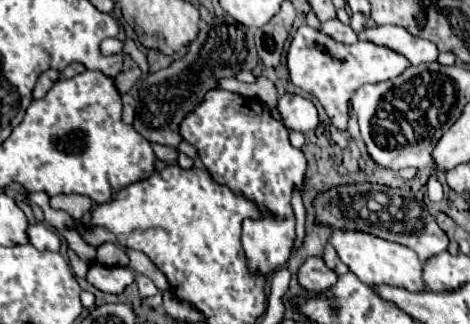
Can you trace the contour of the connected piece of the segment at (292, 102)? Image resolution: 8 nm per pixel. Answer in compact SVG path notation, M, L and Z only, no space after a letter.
M284 94L278 100L278 110L282 114L284 126L300 132L310 132L318 126L318 112L312 100L298 94Z

